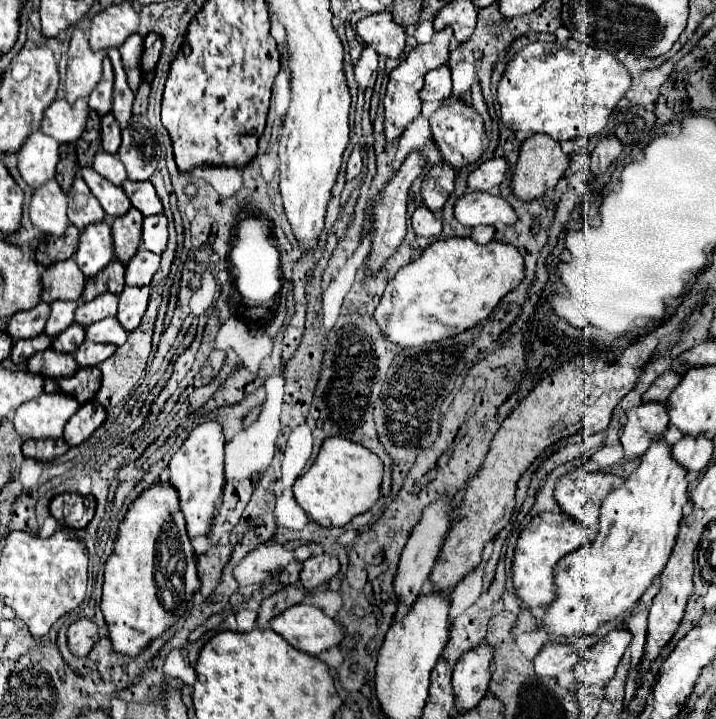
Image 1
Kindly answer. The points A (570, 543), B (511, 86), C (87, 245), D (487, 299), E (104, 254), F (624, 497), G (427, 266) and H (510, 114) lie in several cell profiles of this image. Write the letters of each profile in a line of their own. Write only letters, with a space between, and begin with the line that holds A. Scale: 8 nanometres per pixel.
A
B H
C E
D G
F

